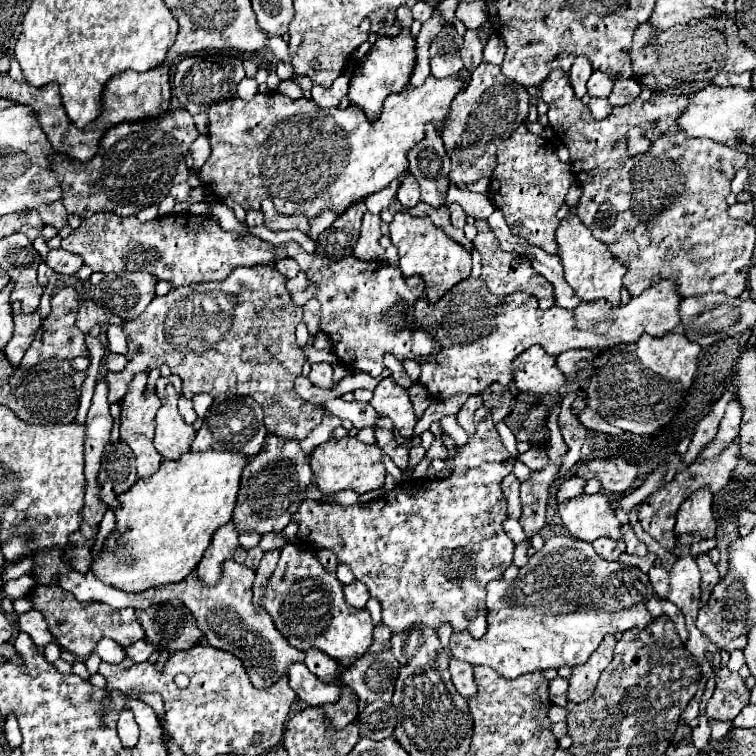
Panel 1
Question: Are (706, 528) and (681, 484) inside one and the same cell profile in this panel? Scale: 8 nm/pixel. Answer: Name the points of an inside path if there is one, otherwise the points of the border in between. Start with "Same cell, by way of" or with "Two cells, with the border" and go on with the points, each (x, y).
Two cells, with the border (677, 535), (675, 534), (674, 527), (676, 524), (676, 513), (680, 505), (694, 491), (702, 487), (709, 487), (713, 494)

